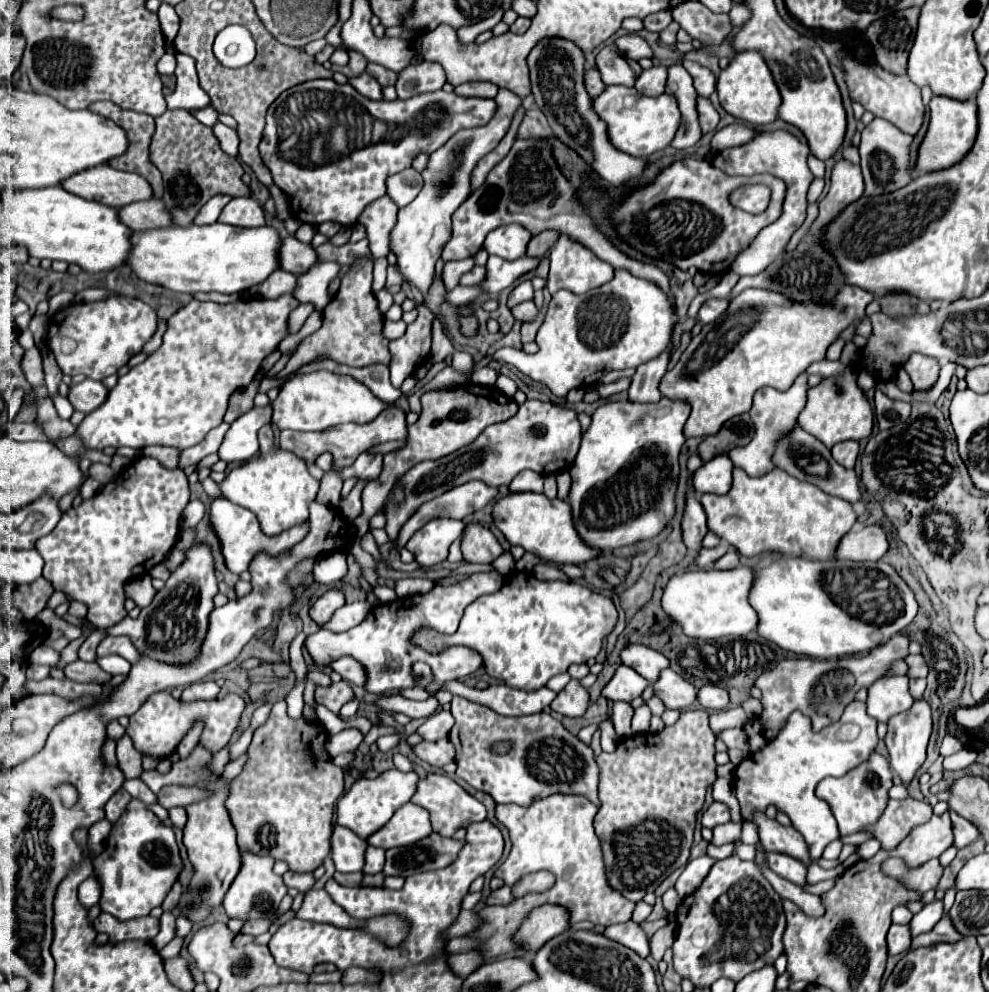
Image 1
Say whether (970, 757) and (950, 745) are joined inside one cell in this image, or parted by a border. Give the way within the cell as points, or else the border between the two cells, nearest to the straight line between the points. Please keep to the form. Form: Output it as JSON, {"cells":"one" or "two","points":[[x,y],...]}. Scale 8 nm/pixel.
{"cells":"two","points":[[944,758],[953,755],[954,753],[958,753],[958,751],[961,751],[966,747]]}

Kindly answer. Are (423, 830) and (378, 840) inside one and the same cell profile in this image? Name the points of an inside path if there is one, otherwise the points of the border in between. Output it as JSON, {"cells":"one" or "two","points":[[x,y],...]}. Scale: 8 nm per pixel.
{"cells":"one","points":[[398,830]]}

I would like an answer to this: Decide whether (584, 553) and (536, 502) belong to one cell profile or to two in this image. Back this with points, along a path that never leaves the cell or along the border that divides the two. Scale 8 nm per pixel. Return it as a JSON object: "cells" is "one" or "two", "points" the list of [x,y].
{"cells":"one","points":[[563,549],[542,505]]}

